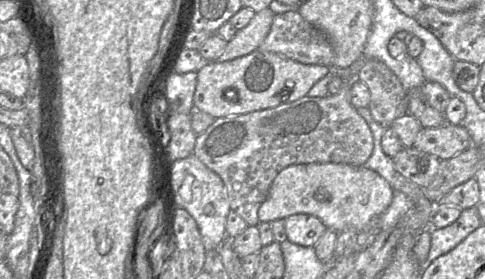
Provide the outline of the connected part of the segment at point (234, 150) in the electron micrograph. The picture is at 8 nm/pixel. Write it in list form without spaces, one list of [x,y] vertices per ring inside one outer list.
[[[342,81],[337,94],[326,97],[304,96],[296,101],[274,108],[247,114],[217,118],[200,135],[197,135],[193,154],[223,180],[230,202],[230,209],[240,215],[248,226],[259,223],[258,210],[265,201],[277,174],[293,164],[343,163],[363,166],[372,154],[373,135],[365,120],[350,103],[352,81]]]

